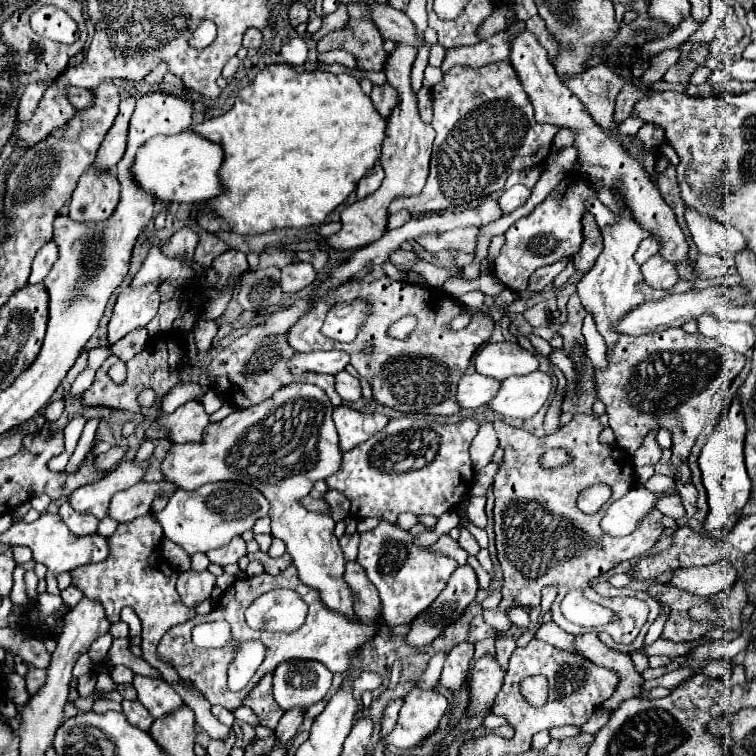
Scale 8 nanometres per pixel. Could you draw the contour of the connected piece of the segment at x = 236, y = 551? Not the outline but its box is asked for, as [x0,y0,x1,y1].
[206,536,246,566]

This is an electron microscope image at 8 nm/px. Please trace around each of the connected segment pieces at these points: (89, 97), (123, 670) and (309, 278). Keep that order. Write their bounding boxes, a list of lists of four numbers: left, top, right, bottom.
[[68,86,96,110],[110,666,134,684],[280,262,316,294]]

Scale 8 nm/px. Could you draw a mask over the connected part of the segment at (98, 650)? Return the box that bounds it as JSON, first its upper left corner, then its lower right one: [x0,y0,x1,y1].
[88,633,113,661]

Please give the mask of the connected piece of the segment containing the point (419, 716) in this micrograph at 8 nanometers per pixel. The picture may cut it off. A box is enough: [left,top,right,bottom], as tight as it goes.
[386,688,448,750]

